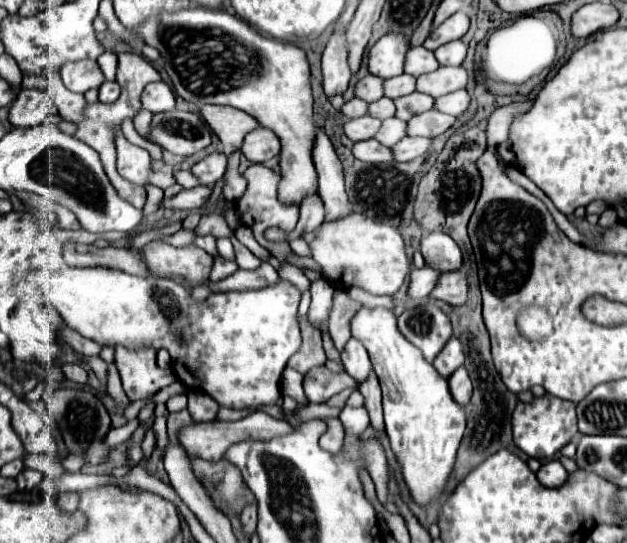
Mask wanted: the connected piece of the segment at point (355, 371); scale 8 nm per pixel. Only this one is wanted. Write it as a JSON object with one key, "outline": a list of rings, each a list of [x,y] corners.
{"outline":[[[350,339],[346,343],[346,349],[342,351],[342,363],[346,367],[346,373],[356,381],[356,383],[364,383],[368,379],[368,375],[372,373],[372,365],[368,359],[368,353],[364,349],[364,345],[360,341]]]}

